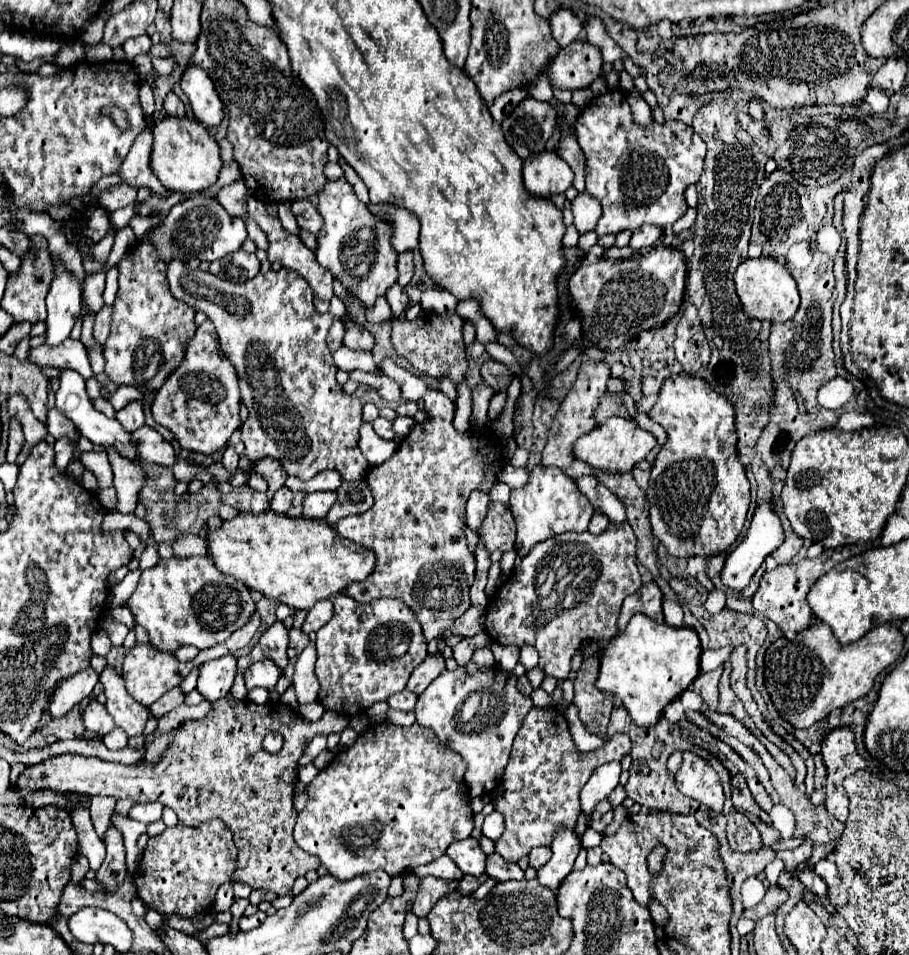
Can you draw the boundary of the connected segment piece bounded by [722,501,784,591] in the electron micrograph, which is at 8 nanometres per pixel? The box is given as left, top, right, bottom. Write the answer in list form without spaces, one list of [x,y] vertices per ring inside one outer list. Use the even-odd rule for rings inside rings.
[[[770,501],[758,503],[758,507],[756,507],[756,511],[752,515],[752,525],[750,525],[744,541],[726,557],[726,563],[724,563],[724,569],[722,569],[722,581],[724,581],[724,585],[732,587],[736,591],[744,589],[750,583],[750,579],[756,573],[756,569],[766,559],[766,555],[770,555],[782,543],[784,543],[784,529],[782,529],[782,523],[780,523],[778,515],[774,513],[772,503]]]

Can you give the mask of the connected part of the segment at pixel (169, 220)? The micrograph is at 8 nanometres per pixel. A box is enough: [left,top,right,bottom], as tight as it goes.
[146,193,248,263]

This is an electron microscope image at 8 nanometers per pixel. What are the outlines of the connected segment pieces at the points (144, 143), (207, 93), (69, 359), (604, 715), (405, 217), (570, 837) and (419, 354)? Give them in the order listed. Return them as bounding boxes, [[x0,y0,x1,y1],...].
[[118,129,170,197],[180,65,224,127],[28,339,94,379],[574,653,614,737],[368,203,420,253],[537,829,580,893],[392,311,468,383]]

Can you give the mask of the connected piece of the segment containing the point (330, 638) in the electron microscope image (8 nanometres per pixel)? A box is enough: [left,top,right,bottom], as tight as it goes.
[316,595,426,715]

